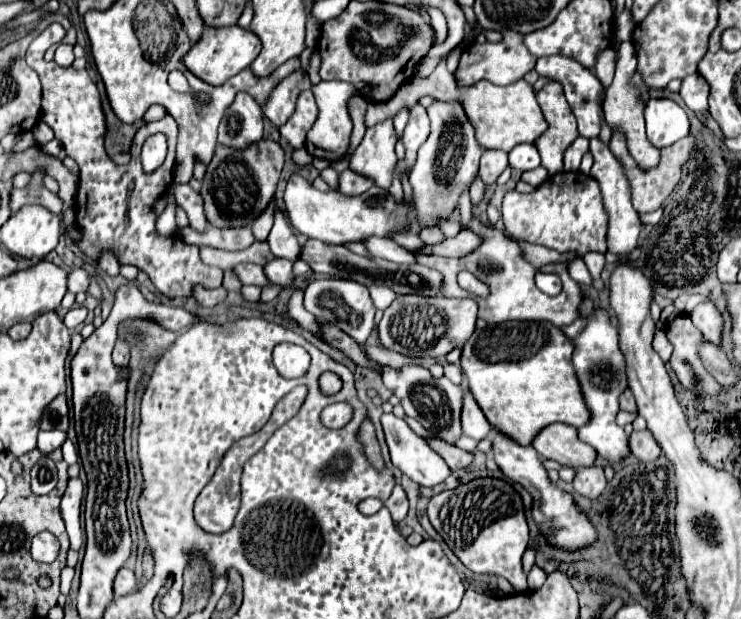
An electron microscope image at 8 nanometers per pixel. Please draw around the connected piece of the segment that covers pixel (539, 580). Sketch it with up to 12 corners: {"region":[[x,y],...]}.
{"region":[[535,565],[529,573],[529,589],[539,589],[547,573]]}

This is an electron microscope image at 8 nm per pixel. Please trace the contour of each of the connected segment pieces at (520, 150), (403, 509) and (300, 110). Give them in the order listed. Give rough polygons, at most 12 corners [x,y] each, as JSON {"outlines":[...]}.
{"outlines":[[[531,143],[509,151],[509,165],[529,171],[541,165],[539,151]],[[397,485],[385,503],[391,515],[407,515],[409,501]],[[311,90],[300,93],[293,117],[279,131],[303,147],[318,107]]]}

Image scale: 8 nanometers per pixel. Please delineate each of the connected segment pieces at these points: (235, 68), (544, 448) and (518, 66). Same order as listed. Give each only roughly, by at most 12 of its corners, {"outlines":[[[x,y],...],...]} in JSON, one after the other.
{"outlines":[[[237,25],[207,27],[183,63],[223,85],[249,67],[261,43]],[[565,423],[543,427],[531,445],[543,459],[589,467],[597,451]],[[523,35],[465,47],[455,79],[500,86],[535,67]]]}

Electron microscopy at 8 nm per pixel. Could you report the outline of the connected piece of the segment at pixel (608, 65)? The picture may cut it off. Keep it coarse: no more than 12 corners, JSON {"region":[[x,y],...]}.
{"region":[[613,47],[601,51],[593,71],[609,87],[613,81],[615,57]]}

